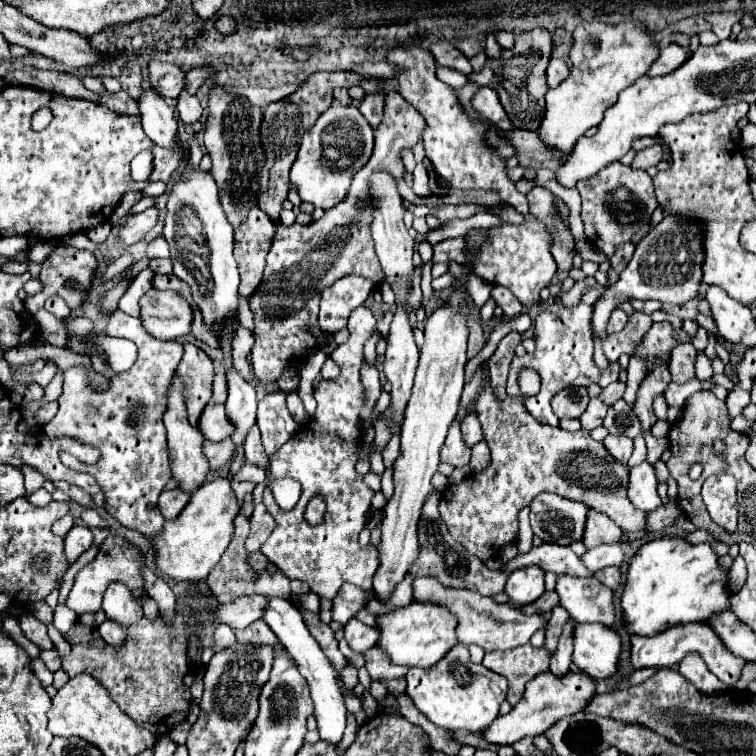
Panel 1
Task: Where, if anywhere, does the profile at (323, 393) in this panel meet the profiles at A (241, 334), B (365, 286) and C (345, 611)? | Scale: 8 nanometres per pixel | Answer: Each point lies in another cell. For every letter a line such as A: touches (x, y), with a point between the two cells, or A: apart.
A: apart
B: touches (350, 313)
C: touches (351, 584)

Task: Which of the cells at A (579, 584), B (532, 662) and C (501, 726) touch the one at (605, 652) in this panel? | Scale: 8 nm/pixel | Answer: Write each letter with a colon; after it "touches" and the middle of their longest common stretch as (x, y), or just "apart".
A: touches (595, 622)
B: apart
C: touches (589, 675)

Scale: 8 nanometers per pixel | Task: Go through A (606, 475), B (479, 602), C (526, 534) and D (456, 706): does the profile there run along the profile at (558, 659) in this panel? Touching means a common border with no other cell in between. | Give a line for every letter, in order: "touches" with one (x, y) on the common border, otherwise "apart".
A: apart
B: apart
C: apart
D: apart

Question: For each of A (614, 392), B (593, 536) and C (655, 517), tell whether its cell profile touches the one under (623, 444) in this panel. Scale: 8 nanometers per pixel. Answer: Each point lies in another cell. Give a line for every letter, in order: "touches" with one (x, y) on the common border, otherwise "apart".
A: apart
B: apart
C: apart

